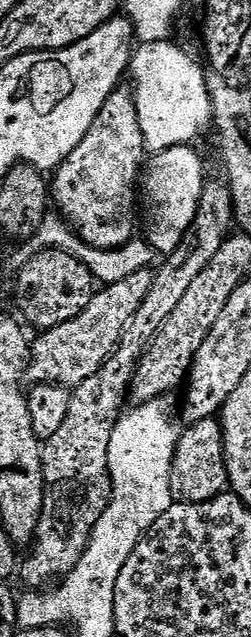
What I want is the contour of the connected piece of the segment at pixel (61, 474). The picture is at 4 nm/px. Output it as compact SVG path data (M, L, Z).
M208 180L201 191L195 219L183 235L183 240L164 258L166 260L161 267L156 268L151 289L125 328L117 348L95 374L70 392L71 402L61 428L55 432L55 437L44 440L41 449L45 482L43 513L39 517L33 542L27 548L29 556L26 559L24 556L19 563L19 576L29 589L44 588L68 575L85 552L89 537L109 504L111 433L120 419L121 405L123 403L124 406L129 384L136 374L136 364L155 332L183 299L188 286L199 277L225 243L234 219L233 195L228 184L222 180Z

